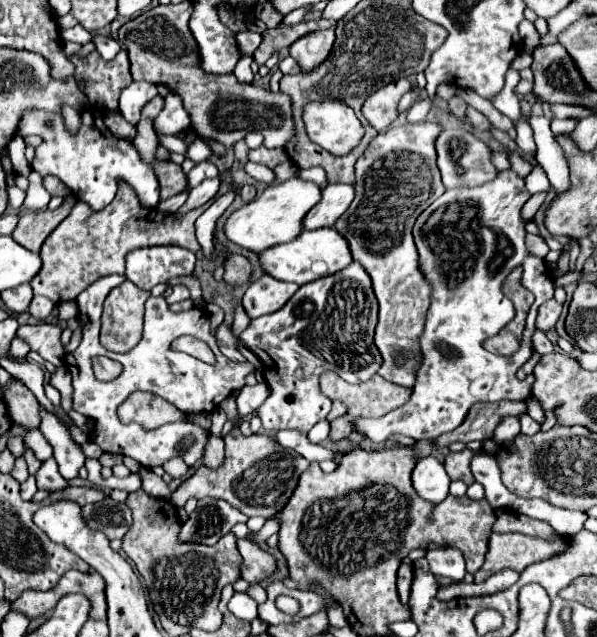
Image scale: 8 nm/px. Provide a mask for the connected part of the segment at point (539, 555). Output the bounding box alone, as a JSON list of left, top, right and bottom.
[474,533,566,583]

